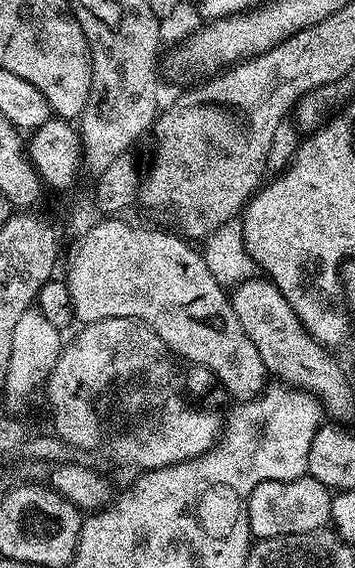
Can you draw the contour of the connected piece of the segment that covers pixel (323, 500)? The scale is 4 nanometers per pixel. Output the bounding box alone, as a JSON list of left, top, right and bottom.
[246,475,332,538]

